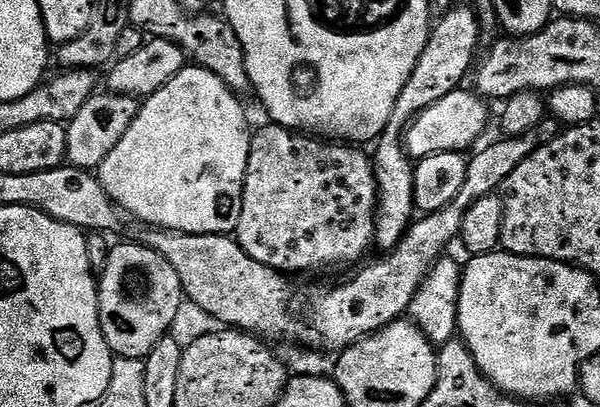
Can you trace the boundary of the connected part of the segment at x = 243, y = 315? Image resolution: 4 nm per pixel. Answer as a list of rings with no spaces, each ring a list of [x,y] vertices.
[[[547,117],[536,131],[523,133],[523,137],[501,137],[498,143],[486,142],[477,149],[482,151],[474,150],[465,164],[463,189],[459,189],[455,201],[438,211],[422,214],[406,231],[400,243],[380,256],[382,259],[378,263],[370,267],[362,266],[362,271],[350,283],[326,295],[293,295],[293,287],[282,272],[247,257],[236,238],[229,235],[192,235],[137,225],[131,239],[134,243],[155,249],[155,253],[171,261],[171,269],[179,273],[184,298],[188,302],[190,299],[203,314],[218,319],[221,322],[218,324],[269,341],[286,339],[289,343],[302,343],[317,351],[340,353],[360,339],[396,323],[408,312],[427,273],[448,252],[445,250],[449,242],[460,236],[467,209],[471,209],[475,201],[494,194],[519,164],[527,161],[527,157],[540,149],[542,143],[551,142],[558,133],[558,120]]]

